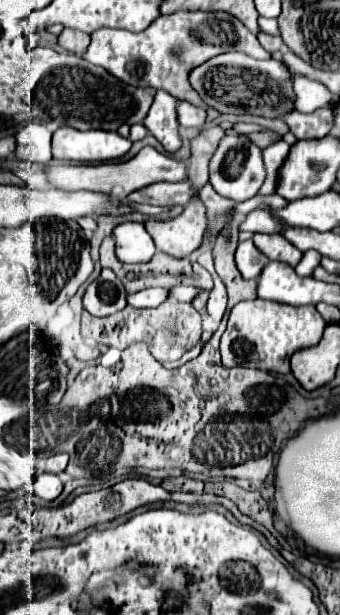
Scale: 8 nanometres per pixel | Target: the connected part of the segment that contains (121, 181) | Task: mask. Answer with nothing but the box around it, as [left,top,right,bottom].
[47,146,187,200]

